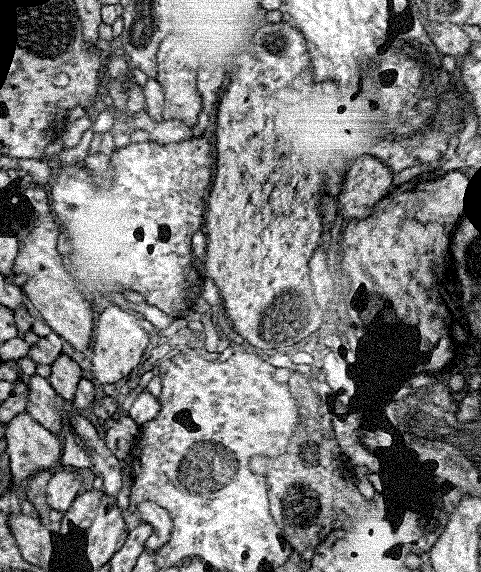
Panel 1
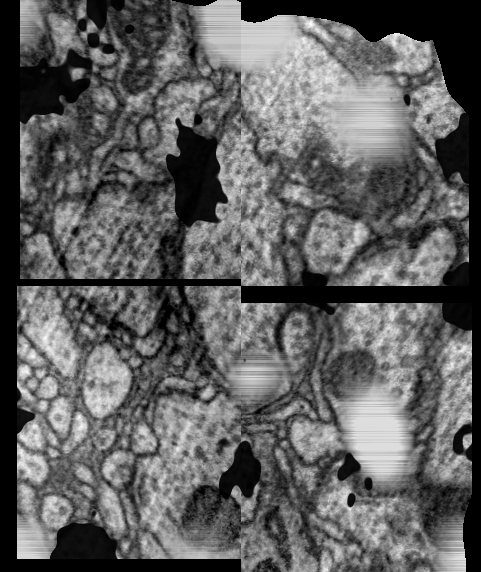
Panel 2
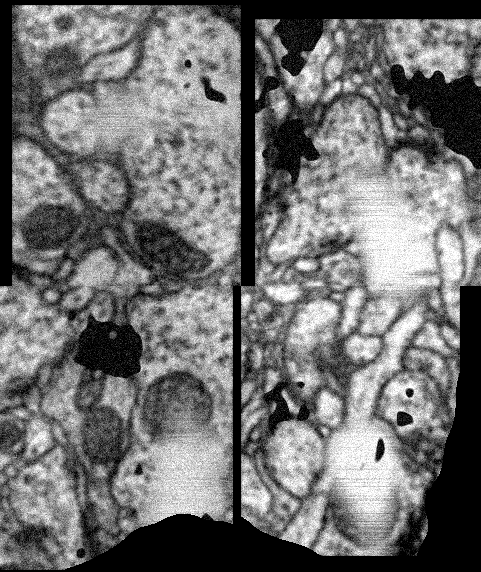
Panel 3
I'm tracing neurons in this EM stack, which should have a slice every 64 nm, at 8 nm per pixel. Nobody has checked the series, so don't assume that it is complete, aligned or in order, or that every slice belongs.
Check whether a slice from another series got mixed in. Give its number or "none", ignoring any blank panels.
none

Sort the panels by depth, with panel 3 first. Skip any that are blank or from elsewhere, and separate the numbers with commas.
3, 2, 1

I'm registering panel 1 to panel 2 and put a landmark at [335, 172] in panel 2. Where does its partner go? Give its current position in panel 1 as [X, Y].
[383, 116]

